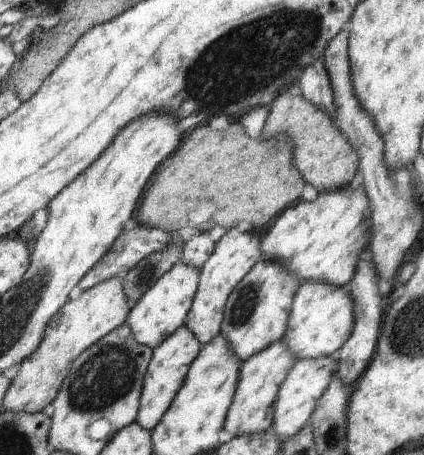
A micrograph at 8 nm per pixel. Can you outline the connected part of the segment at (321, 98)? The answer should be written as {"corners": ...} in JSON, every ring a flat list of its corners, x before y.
{"corners":[[324,59,313,61,297,82,301,92,318,107,325,109,333,118,336,116,333,87]]}

